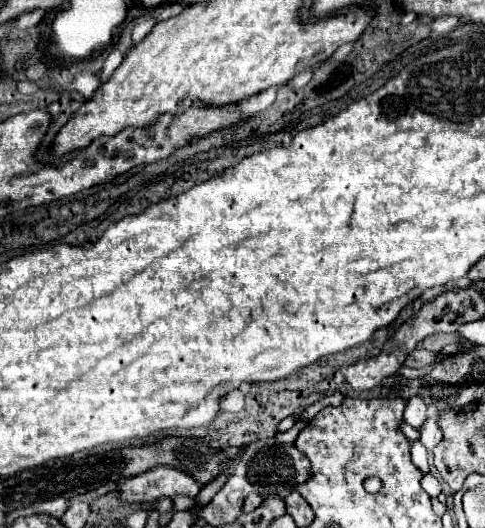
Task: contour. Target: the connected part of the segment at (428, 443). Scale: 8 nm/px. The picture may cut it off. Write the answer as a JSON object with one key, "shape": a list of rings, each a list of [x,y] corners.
{"shape":[[[430,417],[430,419],[422,425],[422,429],[420,429],[420,443],[422,443],[428,451],[432,451],[432,449],[440,443],[440,439],[442,439],[442,433],[440,433],[440,429],[438,429],[436,417]]]}

